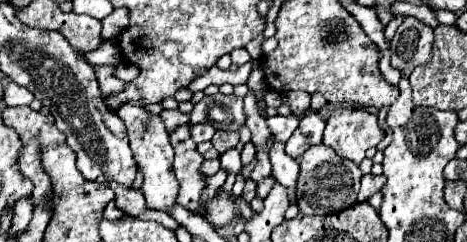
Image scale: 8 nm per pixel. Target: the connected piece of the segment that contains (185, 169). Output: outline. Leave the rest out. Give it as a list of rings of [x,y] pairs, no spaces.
[[[181,126],[171,132],[171,146],[175,150],[173,170],[181,184],[179,204],[191,212],[197,212],[197,204],[205,188],[205,176],[199,174],[203,156],[197,152],[197,146],[189,136],[189,126]]]

